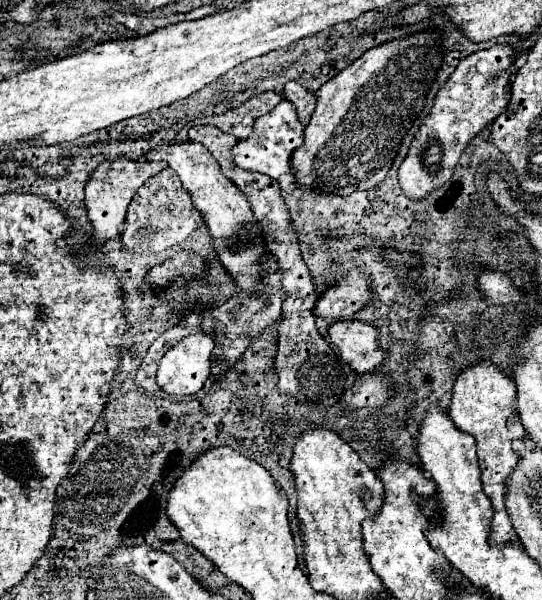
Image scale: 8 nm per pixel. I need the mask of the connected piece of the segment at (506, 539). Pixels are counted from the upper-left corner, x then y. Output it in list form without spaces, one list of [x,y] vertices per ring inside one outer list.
[[[488,362],[474,364],[456,378],[448,416],[458,426],[458,430],[474,436],[478,444],[478,462],[480,462],[484,492],[488,494],[494,506],[494,520],[488,536],[490,546],[502,546],[502,544],[520,546],[520,538],[512,526],[510,514],[504,504],[504,498],[508,494],[506,488],[508,480],[516,470],[516,464],[520,462],[520,454],[512,450],[512,442],[516,438],[524,438],[526,434],[516,410],[516,382]]]

